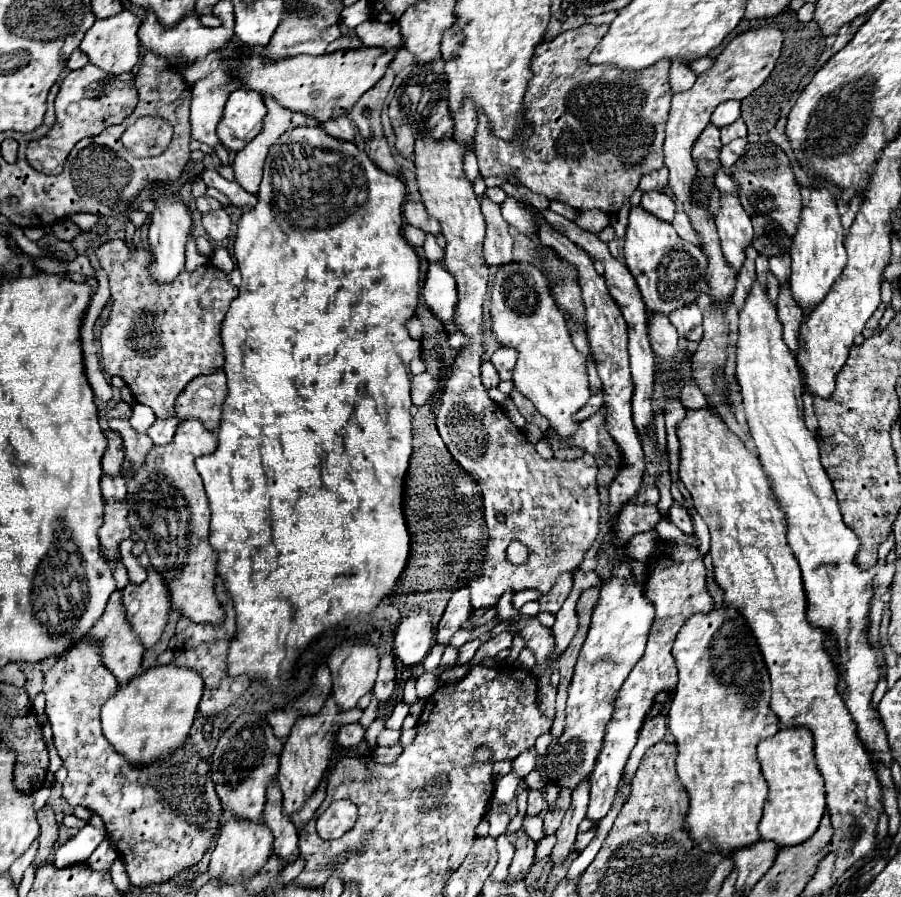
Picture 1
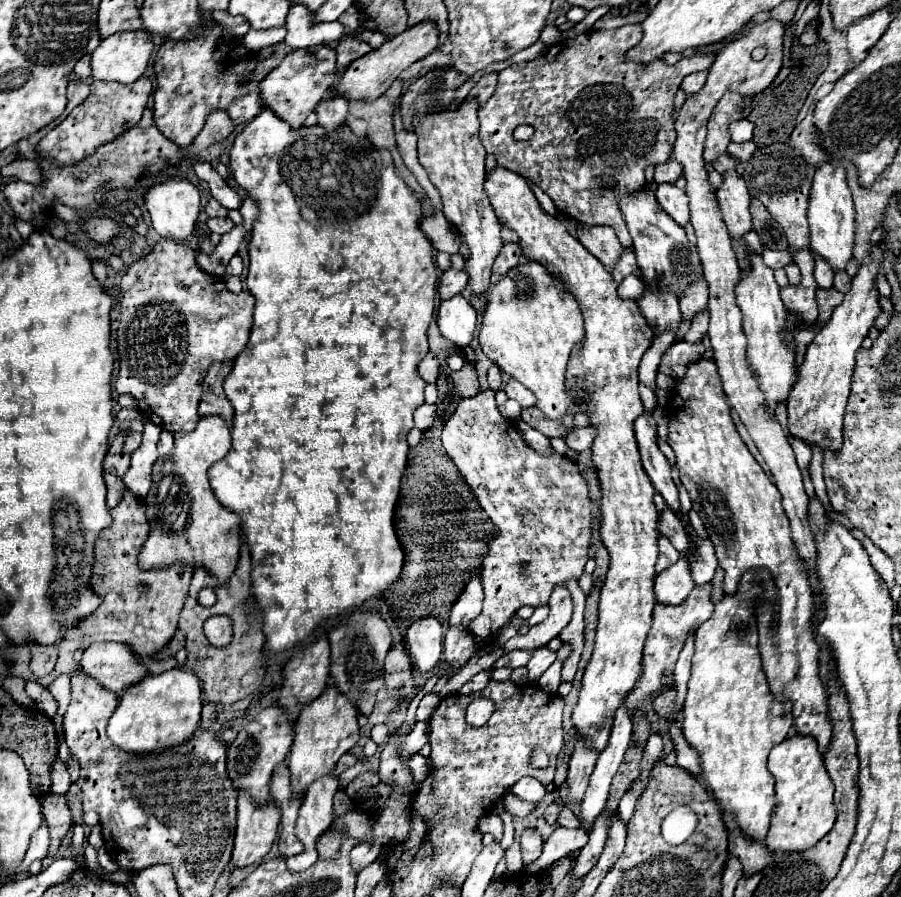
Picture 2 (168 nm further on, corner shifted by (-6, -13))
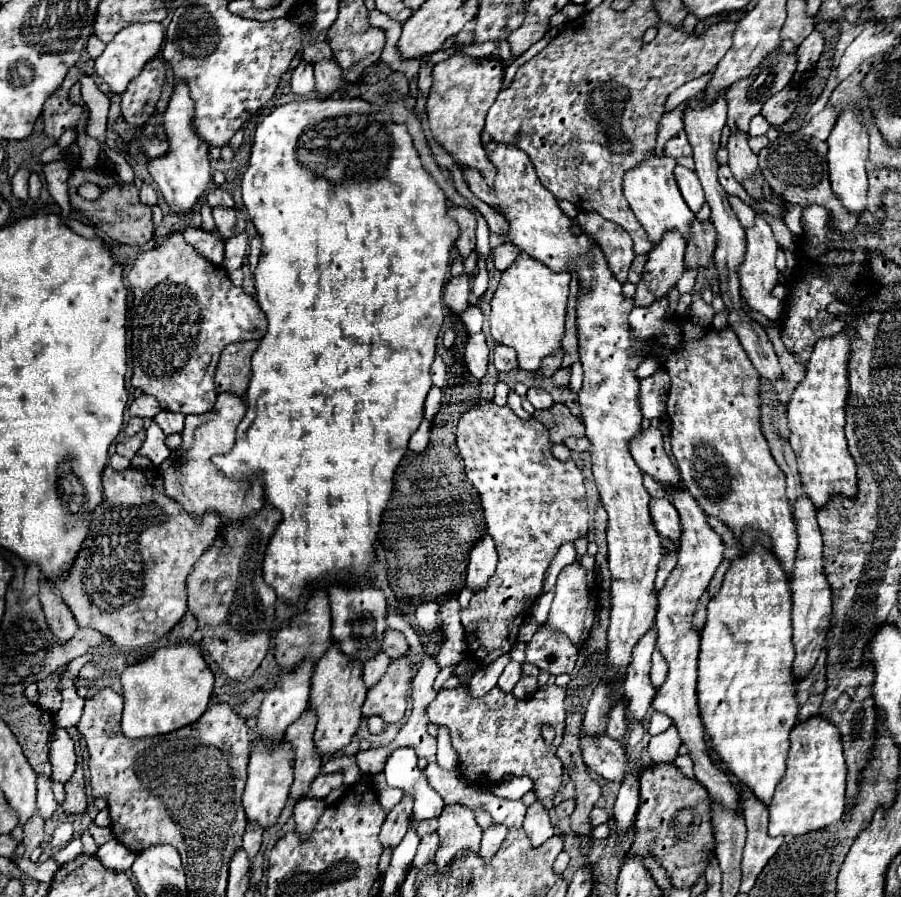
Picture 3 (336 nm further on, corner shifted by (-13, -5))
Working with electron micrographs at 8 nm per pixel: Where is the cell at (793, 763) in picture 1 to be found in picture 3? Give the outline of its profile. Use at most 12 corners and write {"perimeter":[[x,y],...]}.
{"perimeter":[[838,729],[790,733],[768,833],[804,835],[846,813]]}

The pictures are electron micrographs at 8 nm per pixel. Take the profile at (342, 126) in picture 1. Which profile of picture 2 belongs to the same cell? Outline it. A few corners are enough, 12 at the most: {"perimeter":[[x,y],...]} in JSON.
{"perimeter":[[325,97],[317,105],[327,131],[347,125],[347,99]]}

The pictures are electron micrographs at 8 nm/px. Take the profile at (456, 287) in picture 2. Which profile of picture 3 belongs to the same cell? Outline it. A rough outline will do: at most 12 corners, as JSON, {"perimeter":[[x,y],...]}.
{"perimeter":[[470,277],[450,279],[444,301],[454,313],[470,305]]}

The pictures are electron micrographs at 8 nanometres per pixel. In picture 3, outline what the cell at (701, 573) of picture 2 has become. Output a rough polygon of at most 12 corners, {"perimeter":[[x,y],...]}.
{"perimeter":[[704,593],[698,611],[694,615],[694,623],[702,629],[706,623],[706,605],[710,595]]}

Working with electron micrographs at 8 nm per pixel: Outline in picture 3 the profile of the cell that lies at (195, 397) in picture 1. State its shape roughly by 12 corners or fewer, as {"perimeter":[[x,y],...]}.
{"perimeter":[[242,341],[222,351],[216,391],[244,397],[250,359],[258,341]]}

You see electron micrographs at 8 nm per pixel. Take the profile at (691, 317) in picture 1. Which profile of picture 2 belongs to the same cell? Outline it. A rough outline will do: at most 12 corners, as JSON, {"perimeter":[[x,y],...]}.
{"perimeter":[[703,277],[679,299],[683,319],[693,321],[707,307]]}

